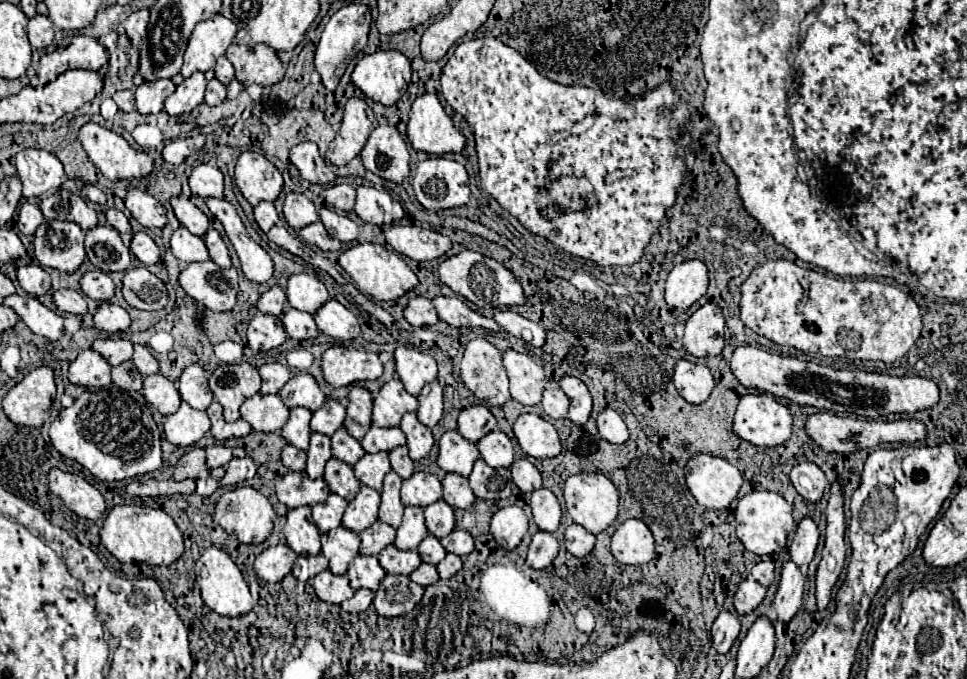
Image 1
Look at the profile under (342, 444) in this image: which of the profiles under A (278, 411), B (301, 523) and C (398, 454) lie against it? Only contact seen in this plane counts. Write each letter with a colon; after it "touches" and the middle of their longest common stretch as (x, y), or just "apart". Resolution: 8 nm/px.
A: apart
B: apart
C: apart

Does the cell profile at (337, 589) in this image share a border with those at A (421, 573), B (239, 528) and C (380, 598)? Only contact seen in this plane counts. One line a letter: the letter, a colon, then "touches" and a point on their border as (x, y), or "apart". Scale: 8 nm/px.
A: apart
B: apart
C: apart

